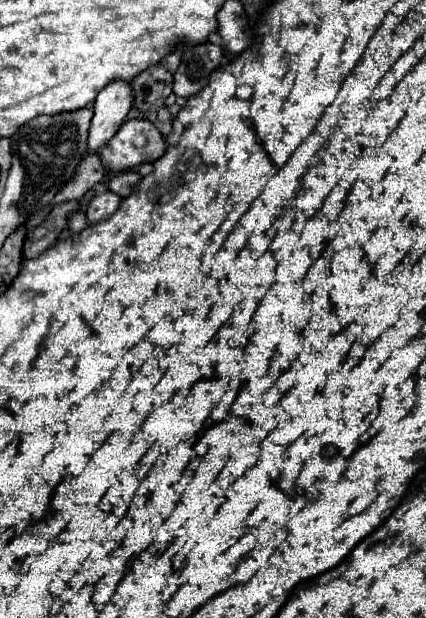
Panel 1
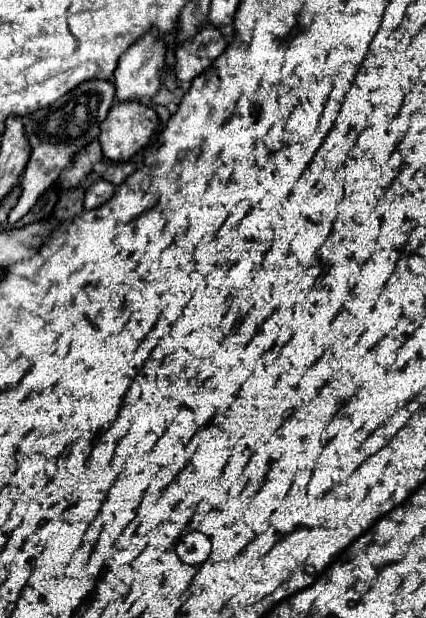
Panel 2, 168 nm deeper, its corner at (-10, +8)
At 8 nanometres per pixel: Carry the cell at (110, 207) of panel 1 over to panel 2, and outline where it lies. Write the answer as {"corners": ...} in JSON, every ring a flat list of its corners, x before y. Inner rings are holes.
{"corners":[[98,180,94,182,84,196,84,210,94,210,98,206,102,206,102,202,106,202,112,194,114,194,114,184,106,182,106,180]]}

